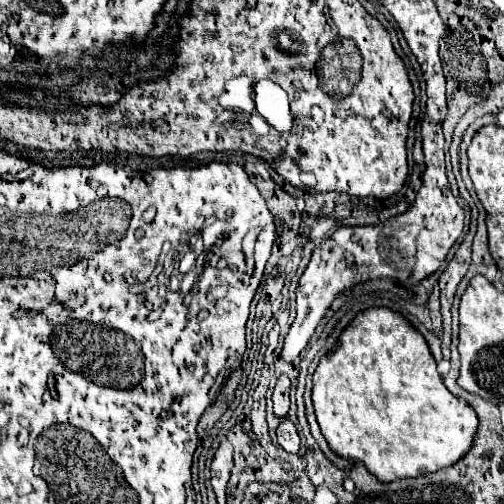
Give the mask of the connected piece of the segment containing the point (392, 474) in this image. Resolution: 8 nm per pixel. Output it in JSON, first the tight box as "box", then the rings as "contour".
{"box":[313,307,479,483],"contour":[[[387,307],[361,311],[339,335],[337,347],[321,357],[313,373],[313,407],[329,447],[345,459],[361,461],[379,481],[387,483],[453,465],[471,449],[479,425],[471,405],[443,385],[425,337],[401,313]]]}

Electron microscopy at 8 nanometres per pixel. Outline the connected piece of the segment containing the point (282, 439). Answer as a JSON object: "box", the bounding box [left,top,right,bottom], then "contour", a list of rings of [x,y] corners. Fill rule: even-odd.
{"box":[277,419,299,453],"contour":[[[281,419],[277,427],[277,441],[287,453],[297,453],[299,451],[299,435],[295,425],[289,419]]]}

